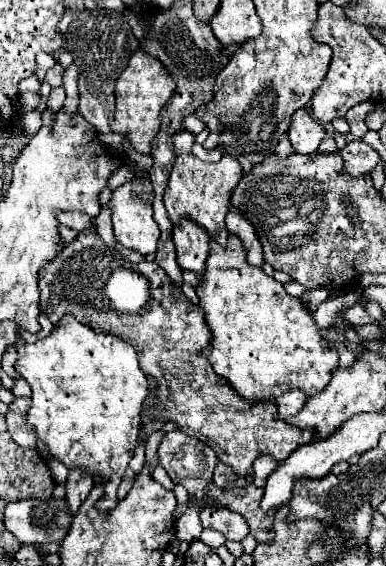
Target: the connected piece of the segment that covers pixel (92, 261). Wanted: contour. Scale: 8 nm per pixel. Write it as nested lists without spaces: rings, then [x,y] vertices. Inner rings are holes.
[[[94,218],[88,230],[80,232],[74,242],[66,244],[60,254],[56,254],[50,262],[46,262],[40,268],[38,288],[40,288],[40,310],[48,316],[48,320],[54,326],[58,326],[64,314],[70,314],[78,322],[90,326],[94,332],[114,334],[136,348],[140,366],[146,372],[146,376],[154,378],[160,398],[156,400],[154,408],[146,408],[144,404],[142,424],[152,420],[178,424],[178,428],[186,436],[192,436],[208,444],[216,452],[218,460],[228,464],[236,476],[246,476],[252,470],[252,462],[262,454],[270,454],[278,462],[282,462],[302,444],[314,442],[314,434],[310,430],[300,430],[278,420],[274,402],[248,404],[228,384],[222,382],[222,378],[212,370],[212,366],[208,366],[208,360],[200,356],[200,350],[208,346],[210,338],[210,330],[208,324],[204,322],[204,312],[200,310],[200,306],[190,304],[182,294],[182,290],[178,290],[168,280],[168,276],[156,266],[156,262],[142,260],[140,264],[130,264],[124,258],[120,258],[120,254],[114,248],[106,246],[96,234]]]

